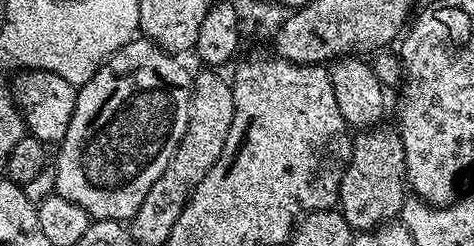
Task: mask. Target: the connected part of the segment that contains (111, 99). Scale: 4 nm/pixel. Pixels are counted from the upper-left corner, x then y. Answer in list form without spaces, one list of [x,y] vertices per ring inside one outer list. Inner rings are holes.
[[[136,38],[115,51],[97,74],[76,91],[73,118],[58,145],[59,157],[53,161],[57,174],[55,191],[69,198],[69,202],[77,202],[81,210],[91,215],[92,221],[130,221],[137,214],[141,202],[145,202],[149,186],[161,178],[165,166],[169,166],[169,158],[173,158],[179,149],[189,122],[193,91],[193,72],[179,60],[182,59],[159,48],[153,41]]]

